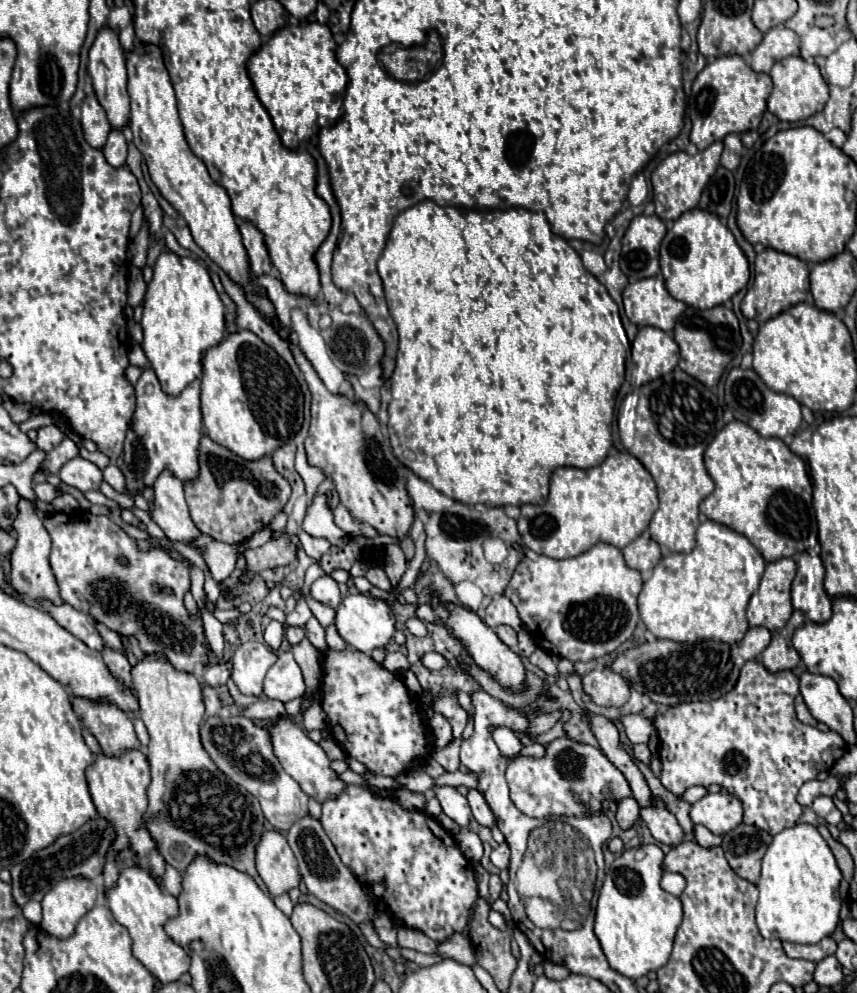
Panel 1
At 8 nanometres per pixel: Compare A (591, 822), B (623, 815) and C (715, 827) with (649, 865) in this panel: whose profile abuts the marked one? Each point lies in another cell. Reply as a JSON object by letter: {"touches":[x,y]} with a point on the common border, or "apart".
{"A":{"touches":[605,875]},"B":"apart","C":"apart"}

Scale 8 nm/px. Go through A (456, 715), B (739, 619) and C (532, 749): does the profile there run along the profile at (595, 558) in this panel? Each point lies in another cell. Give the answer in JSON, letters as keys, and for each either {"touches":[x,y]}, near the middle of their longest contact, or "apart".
{"A":"apart","B":{"touches":[637,601]},"C":"apart"}

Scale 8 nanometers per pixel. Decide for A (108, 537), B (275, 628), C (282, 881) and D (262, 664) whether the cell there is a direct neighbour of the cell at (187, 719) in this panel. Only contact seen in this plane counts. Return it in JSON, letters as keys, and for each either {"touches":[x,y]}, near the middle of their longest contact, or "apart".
{"A":{"touches":[171,664]},"B":"apart","C":{"touches":[255,862]},"D":"apart"}

